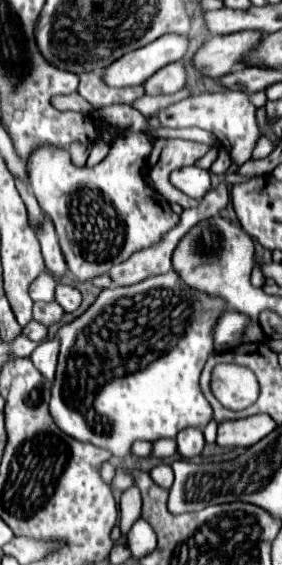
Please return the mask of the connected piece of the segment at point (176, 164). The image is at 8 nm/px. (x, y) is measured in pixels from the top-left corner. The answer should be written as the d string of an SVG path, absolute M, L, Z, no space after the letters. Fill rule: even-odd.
M155 140L153 152L147 159L148 176L154 184L154 189L161 192L169 202L175 202L183 208L195 208L199 202L183 196L169 184L169 172L191 166L209 150L207 144L189 142L189 140Z

